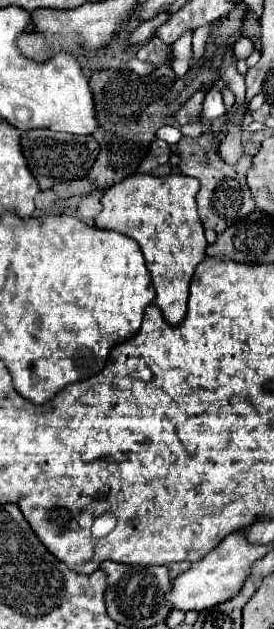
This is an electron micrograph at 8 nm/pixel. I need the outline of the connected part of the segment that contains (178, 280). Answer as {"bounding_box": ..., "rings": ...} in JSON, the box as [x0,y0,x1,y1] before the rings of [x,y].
{"bounding_box":[94,173,206,325],"rings":[[[136,173],[104,191],[104,209],[94,219],[98,229],[112,229],[138,241],[156,289],[154,303],[170,325],[178,325],[184,319],[190,279],[196,265],[206,257],[204,227],[196,211],[198,189],[200,183],[182,173],[166,177]]]}

